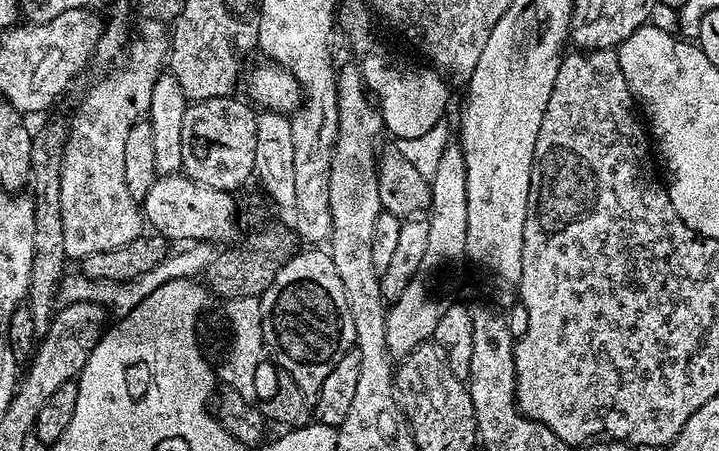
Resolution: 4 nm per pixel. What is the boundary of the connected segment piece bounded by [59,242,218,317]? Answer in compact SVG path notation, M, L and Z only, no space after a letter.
M192 242L181 252L173 251L158 266L154 266L154 270L150 270L146 274L142 274L137 280L128 280L124 284L119 284L113 280L92 280L89 276L83 274L65 275L63 282L60 284L59 299L67 304L78 303L96 303L100 304L109 313L116 312L117 317L124 316L130 310L134 310L142 301L150 294L154 294L154 290L158 290L160 286L175 280L187 280L189 278L199 277L204 274L207 267L214 262L218 253L218 248L212 242Z

